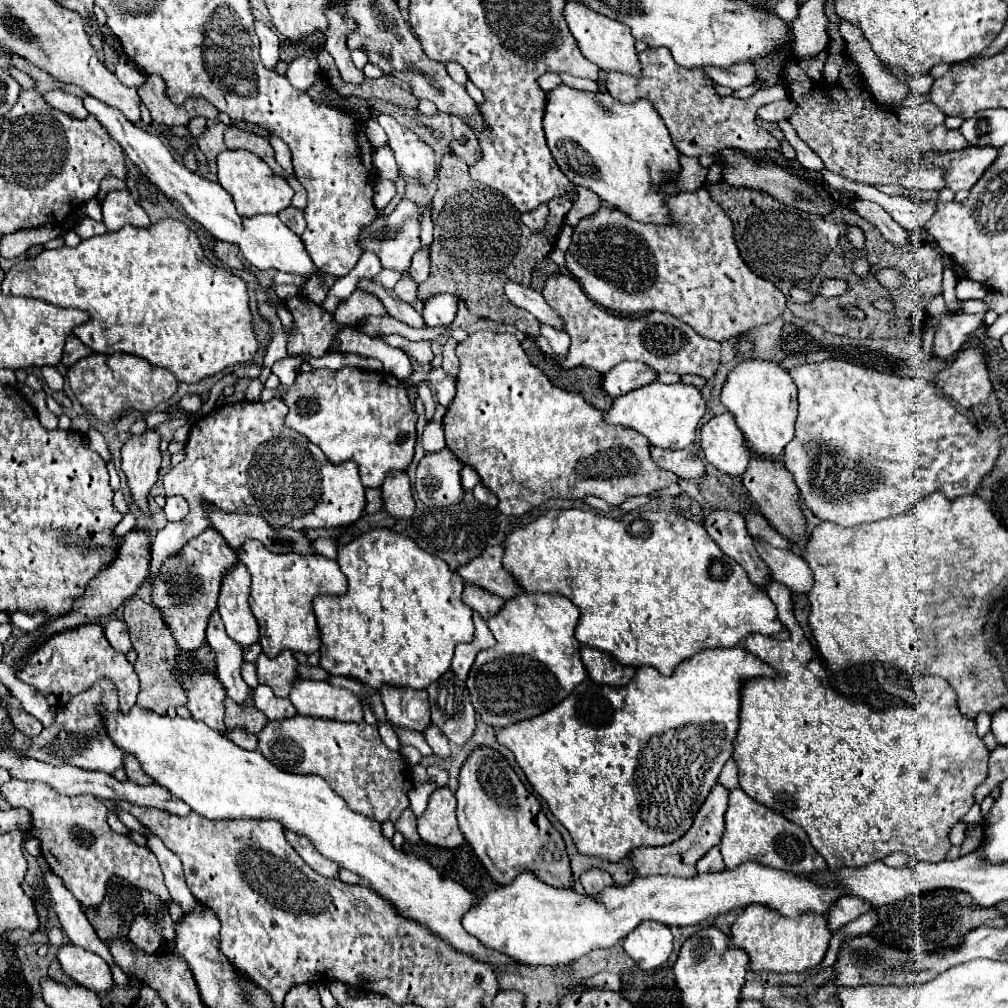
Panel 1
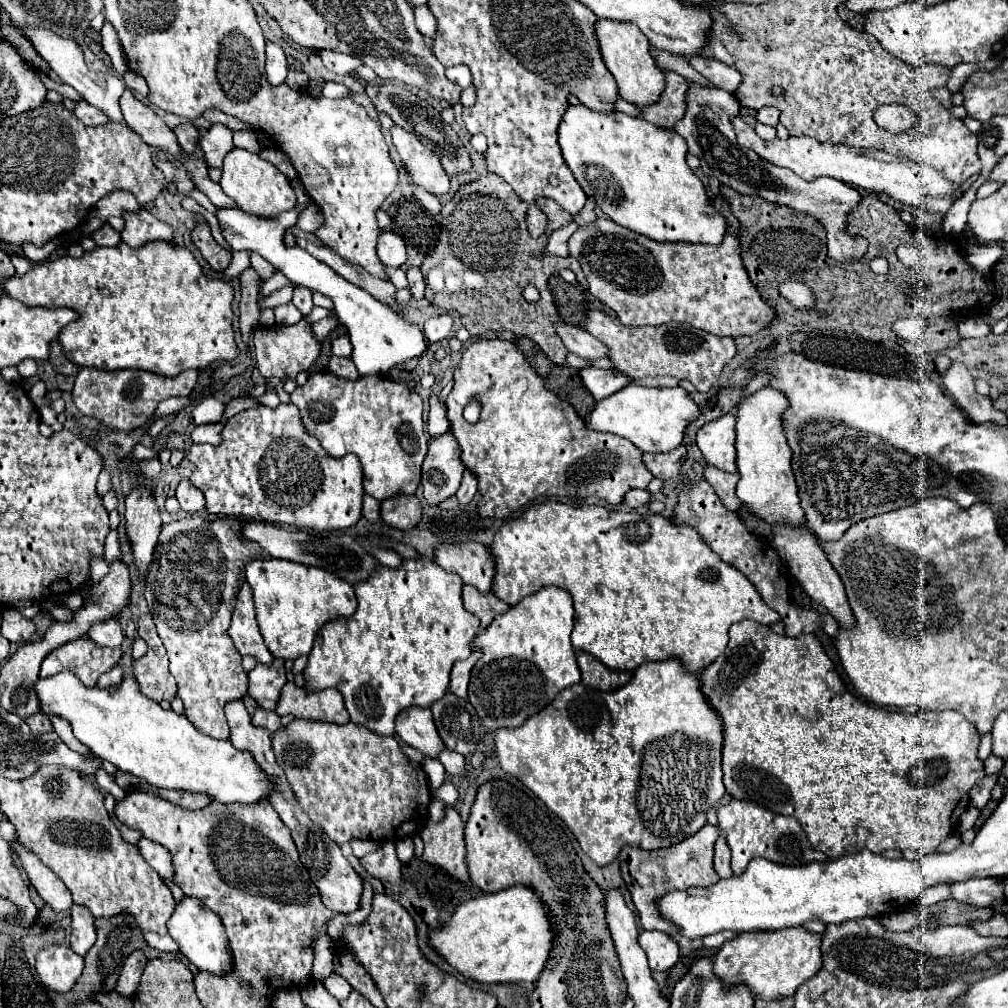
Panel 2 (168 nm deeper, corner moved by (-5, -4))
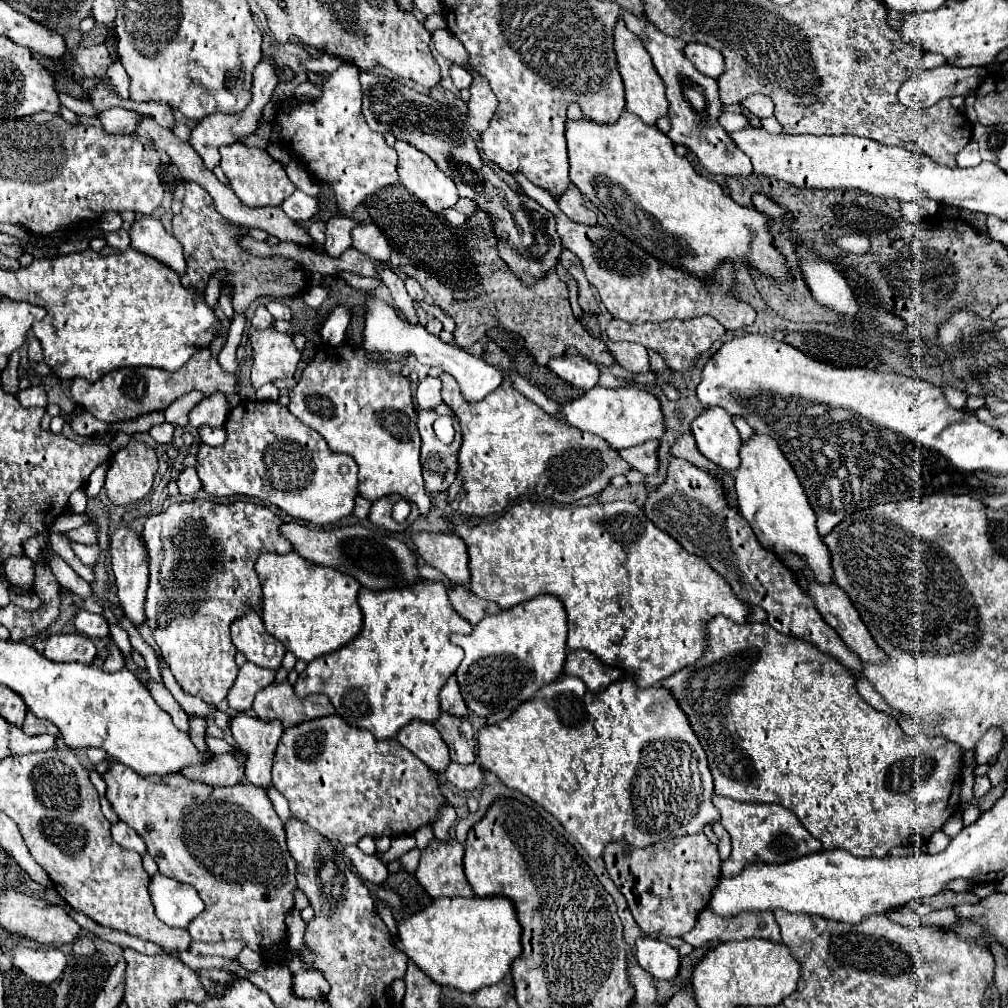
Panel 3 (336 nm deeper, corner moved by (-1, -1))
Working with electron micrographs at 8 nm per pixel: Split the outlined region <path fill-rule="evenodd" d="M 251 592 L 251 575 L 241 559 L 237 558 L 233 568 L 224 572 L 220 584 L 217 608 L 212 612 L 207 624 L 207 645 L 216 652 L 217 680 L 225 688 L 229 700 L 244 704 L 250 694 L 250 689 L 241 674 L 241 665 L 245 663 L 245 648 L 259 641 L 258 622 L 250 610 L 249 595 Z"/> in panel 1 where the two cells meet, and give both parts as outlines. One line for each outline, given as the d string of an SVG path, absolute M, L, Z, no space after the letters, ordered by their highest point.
M241 559L224 572L217 609L226 633L236 644L248 648L259 641L258 622L250 610L251 575Z
M217 608L208 620L207 645L212 646L213 652L216 652L217 680L225 688L229 700L244 704L251 691L241 674L241 665L245 663L245 648L228 636Z

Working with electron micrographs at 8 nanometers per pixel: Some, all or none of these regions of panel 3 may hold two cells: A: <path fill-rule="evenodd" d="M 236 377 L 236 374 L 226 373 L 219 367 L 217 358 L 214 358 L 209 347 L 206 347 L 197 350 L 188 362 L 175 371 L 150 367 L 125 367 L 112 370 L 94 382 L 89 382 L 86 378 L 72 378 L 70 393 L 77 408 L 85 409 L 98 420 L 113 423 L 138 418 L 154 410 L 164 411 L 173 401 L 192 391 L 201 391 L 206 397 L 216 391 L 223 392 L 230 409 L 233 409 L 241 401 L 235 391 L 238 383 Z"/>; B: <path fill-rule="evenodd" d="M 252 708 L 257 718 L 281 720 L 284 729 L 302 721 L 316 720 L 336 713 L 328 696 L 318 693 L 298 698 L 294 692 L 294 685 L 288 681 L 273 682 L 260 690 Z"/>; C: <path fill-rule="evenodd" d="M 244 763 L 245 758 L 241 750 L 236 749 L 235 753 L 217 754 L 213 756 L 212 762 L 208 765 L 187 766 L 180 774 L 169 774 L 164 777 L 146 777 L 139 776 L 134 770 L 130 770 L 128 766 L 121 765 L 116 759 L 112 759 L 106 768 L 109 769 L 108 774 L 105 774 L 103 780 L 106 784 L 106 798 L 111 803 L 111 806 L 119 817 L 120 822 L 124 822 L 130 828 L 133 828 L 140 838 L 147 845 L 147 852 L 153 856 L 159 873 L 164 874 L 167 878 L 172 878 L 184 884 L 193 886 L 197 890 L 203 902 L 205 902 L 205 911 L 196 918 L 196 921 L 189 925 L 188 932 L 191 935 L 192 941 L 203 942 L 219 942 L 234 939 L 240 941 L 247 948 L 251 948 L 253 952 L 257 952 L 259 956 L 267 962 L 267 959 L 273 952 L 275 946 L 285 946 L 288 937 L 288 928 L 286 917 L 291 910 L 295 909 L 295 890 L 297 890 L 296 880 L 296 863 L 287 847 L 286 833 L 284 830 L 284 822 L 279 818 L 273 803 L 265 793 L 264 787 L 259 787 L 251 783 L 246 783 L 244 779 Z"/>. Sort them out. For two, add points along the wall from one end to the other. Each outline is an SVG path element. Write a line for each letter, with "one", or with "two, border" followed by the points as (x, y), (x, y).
A: one
B: one
C: two, border (181, 773), (186, 780), (198, 781), (212, 788), (228, 787), (237, 782), (244, 782)

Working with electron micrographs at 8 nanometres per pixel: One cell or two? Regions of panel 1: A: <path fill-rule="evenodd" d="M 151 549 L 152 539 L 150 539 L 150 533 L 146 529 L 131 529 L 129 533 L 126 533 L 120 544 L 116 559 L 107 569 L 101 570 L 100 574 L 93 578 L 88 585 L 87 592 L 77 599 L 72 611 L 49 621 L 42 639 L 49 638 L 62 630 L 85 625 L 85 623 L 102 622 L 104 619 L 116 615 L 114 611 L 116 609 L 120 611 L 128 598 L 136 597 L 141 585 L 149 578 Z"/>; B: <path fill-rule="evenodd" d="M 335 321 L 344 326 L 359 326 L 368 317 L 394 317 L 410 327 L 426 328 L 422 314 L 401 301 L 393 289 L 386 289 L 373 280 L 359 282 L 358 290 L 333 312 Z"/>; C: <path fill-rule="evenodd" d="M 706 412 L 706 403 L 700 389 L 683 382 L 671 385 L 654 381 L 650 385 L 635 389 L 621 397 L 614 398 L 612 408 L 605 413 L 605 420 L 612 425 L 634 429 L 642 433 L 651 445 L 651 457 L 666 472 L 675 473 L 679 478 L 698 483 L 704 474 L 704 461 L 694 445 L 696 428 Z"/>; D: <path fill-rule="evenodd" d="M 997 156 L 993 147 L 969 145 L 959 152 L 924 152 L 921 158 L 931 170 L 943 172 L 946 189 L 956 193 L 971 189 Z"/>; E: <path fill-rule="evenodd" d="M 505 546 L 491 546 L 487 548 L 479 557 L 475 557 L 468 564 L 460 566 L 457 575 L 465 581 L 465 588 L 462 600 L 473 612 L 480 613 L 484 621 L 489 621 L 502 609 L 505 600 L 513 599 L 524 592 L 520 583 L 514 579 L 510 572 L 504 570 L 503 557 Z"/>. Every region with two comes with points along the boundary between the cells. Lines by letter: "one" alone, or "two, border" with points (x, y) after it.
A: one
B: two, border (358, 290), (368, 291), (376, 295), (389, 315)
C: two, border (693, 444), (688, 444), (678, 449), (651, 446)
D: one
E: two, border (465, 582), (477, 584), (505, 599)

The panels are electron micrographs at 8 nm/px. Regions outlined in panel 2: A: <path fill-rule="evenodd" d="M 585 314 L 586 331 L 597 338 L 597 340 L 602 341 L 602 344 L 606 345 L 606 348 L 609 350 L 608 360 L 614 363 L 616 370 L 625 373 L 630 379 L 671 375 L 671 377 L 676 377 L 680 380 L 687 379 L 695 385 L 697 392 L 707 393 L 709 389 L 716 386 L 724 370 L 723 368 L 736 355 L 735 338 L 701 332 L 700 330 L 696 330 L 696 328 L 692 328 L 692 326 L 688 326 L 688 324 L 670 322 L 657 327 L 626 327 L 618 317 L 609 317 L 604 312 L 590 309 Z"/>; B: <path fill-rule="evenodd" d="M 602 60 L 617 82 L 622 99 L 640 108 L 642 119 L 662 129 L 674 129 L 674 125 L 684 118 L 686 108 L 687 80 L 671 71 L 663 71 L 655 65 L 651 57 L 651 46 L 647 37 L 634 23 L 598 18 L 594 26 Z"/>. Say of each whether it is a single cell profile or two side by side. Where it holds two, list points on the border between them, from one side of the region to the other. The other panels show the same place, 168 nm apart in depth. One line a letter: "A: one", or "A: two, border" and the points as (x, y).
A: one
B: two, border (665, 71), (663, 73), (665, 83), (660, 97), (652, 104), (640, 108)

